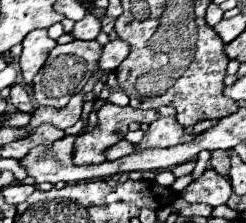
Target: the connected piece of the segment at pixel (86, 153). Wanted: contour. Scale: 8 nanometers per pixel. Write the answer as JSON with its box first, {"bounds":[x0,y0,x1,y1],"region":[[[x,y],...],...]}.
{"bounds":[74,105,176,165],"region":[[[104,105],[100,111],[98,111],[98,117],[100,117],[100,123],[96,129],[84,133],[84,135],[78,135],[76,141],[74,141],[74,163],[76,165],[88,165],[88,163],[102,163],[106,161],[106,149],[110,149],[112,145],[116,145],[118,141],[122,141],[128,133],[128,125],[132,121],[142,121],[146,119],[146,123],[152,123],[154,119],[160,119],[167,116],[176,116],[176,110],[173,107],[160,107],[156,110],[142,111],[142,109],[134,109],[130,105],[126,107],[118,107],[118,105]]]}

